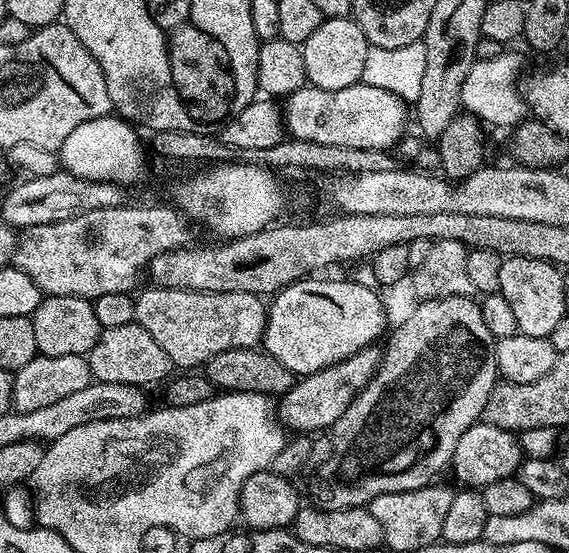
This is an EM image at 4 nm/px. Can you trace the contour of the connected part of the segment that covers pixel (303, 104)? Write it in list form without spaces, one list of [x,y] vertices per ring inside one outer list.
[[[366,83],[346,86],[346,90],[322,90],[305,86],[294,90],[282,104],[282,121],[287,135],[294,140],[322,142],[322,146],[354,146],[354,150],[392,150],[405,135],[404,123],[410,120],[409,105],[396,94]]]

